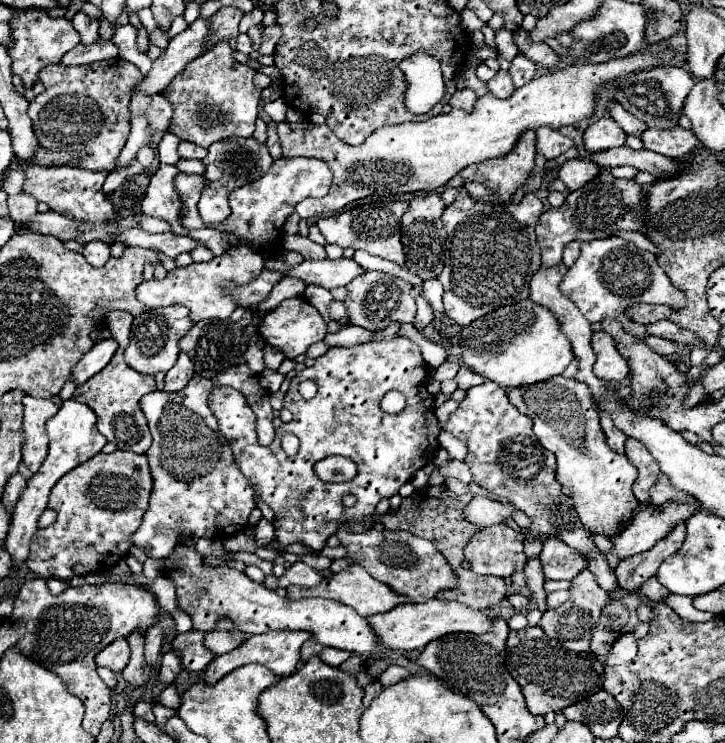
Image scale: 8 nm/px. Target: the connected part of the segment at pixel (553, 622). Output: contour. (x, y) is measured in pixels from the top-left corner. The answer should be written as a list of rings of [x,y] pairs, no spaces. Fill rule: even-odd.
[[[582,570],[574,580],[572,580],[572,588],[570,588],[570,598],[558,606],[558,608],[550,608],[544,612],[542,620],[540,620],[540,628],[546,632],[546,636],[562,640],[562,642],[570,642],[570,648],[574,652],[590,652],[590,640],[592,640],[592,630],[594,624],[598,624],[598,618],[602,614],[602,608],[606,604],[610,604],[610,600],[614,600],[612,596],[608,596],[598,584],[596,578],[590,570]]]

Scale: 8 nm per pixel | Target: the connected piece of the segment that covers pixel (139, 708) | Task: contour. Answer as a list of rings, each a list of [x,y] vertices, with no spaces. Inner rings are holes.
[[[138,702],[136,706],[134,706],[134,716],[138,716],[138,718],[142,718],[142,720],[146,720],[146,722],[154,722],[154,714],[152,714],[152,706],[148,704],[148,702]]]

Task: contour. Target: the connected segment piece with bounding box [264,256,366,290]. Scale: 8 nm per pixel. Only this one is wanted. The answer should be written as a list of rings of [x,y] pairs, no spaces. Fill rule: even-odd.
[[[264,256],[264,264],[270,270],[280,270],[286,276],[294,276],[304,280],[306,284],[320,284],[328,290],[338,286],[348,286],[356,276],[366,272],[356,260],[340,258],[340,260],[304,260],[302,264],[288,268],[276,256]]]

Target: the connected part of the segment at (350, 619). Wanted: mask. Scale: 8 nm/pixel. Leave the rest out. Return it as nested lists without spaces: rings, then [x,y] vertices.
[[[180,540],[176,548],[166,556],[164,576],[176,584],[178,608],[188,612],[192,616],[194,628],[202,632],[214,630],[214,624],[226,616],[236,624],[240,632],[246,634],[264,634],[270,630],[306,630],[312,634],[312,640],[320,642],[322,646],[358,654],[384,652],[368,620],[356,614],[354,608],[324,598],[282,598],[276,592],[266,590],[262,584],[252,582],[248,576],[244,576],[244,572],[238,572],[236,568],[208,566],[204,562],[204,556],[196,552],[192,540]]]

